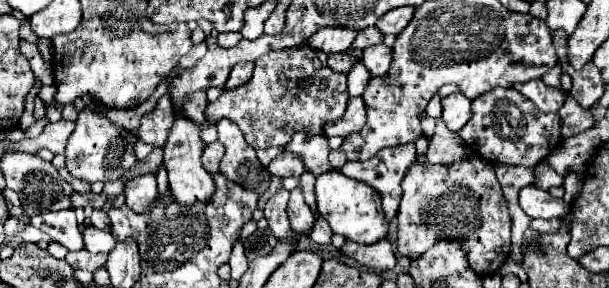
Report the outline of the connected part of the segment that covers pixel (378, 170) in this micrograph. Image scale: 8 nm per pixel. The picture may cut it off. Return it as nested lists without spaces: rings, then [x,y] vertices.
[[[411,142],[385,148],[365,162],[347,162],[339,172],[377,190],[383,200],[381,204],[385,218],[387,222],[391,222],[401,202],[401,180],[415,160],[415,142]]]

